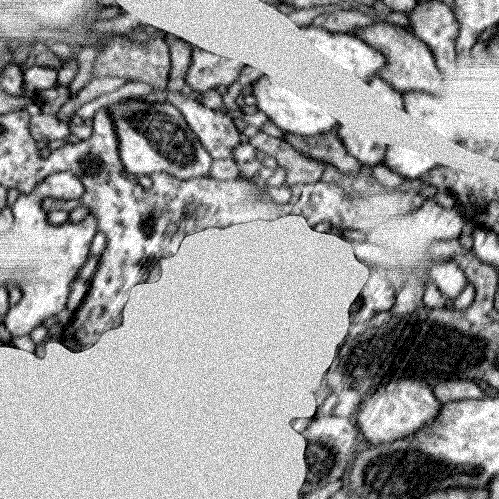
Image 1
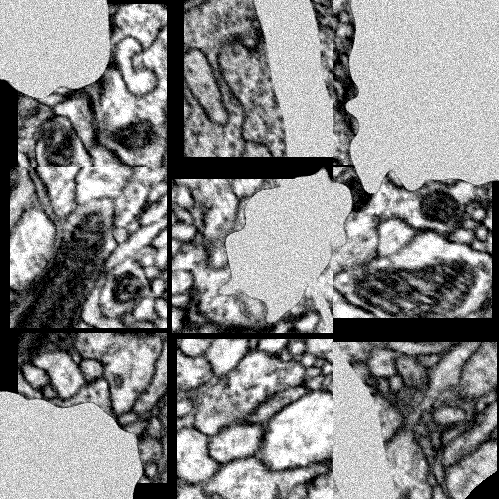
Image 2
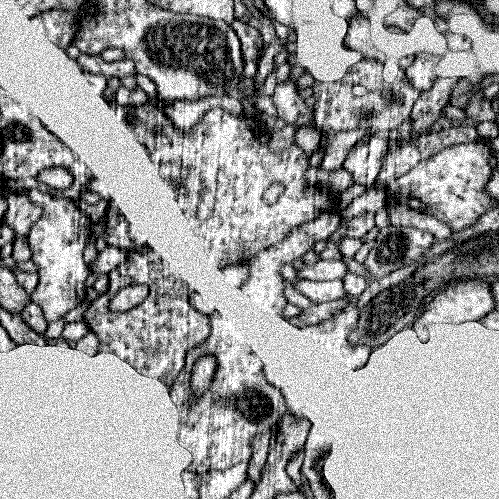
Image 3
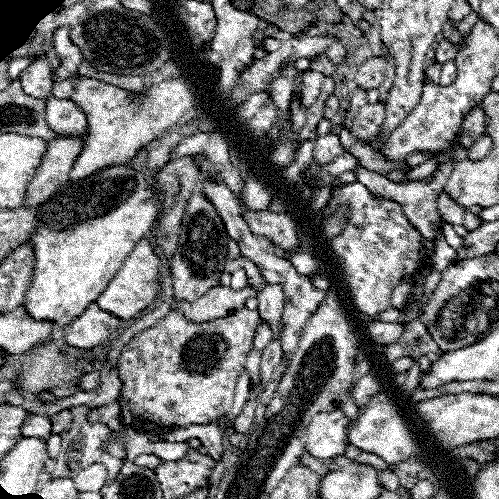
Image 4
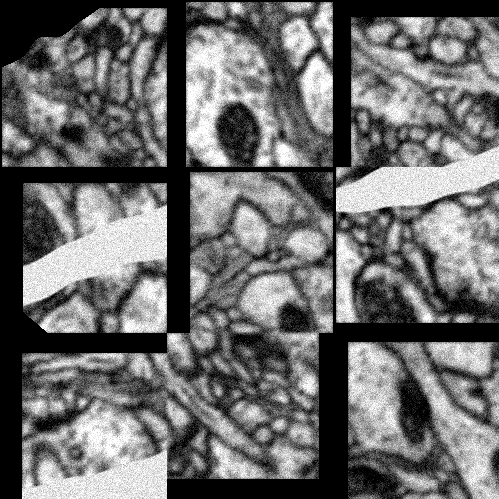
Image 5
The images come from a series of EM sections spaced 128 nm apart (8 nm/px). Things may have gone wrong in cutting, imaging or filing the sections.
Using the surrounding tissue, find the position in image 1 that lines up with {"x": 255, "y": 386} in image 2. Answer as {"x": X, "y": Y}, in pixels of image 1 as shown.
{"x": 302, "y": 162}

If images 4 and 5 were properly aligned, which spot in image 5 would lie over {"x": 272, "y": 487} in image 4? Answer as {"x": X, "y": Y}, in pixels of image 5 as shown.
{"x": 265, "y": 177}

